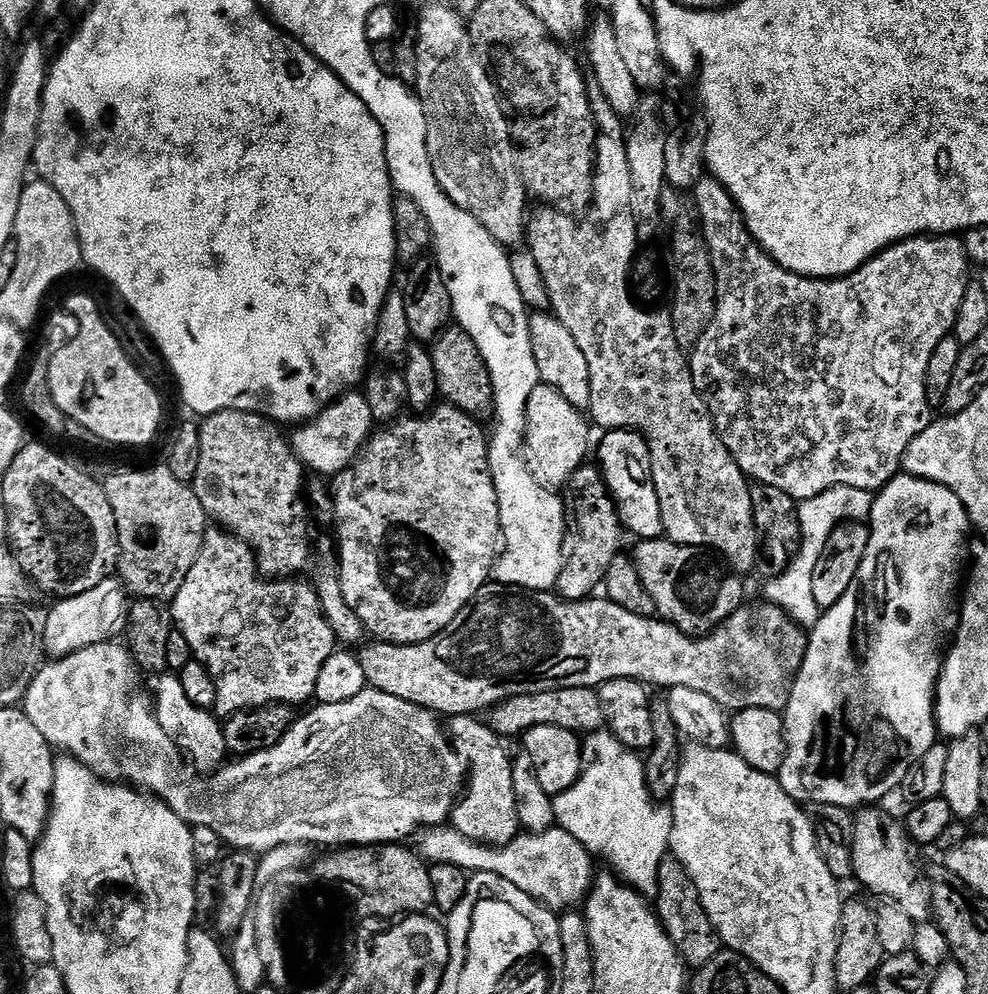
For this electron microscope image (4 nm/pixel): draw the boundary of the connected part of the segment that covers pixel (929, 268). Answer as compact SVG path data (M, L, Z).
M706 174L700 179L694 189L695 196L698 224L716 275L716 313L698 346L691 349L690 363L694 386L708 405L708 413L716 423L720 441L728 447L728 453L735 458L736 465L744 471L745 476L757 484L778 486L778 490L786 490L786 494L798 502L814 498L831 488L861 488L875 493L898 475L910 442L914 442L914 438L918 438L918 434L922 434L922 430L926 430L934 419L934 408L926 394L926 366L930 366L930 354L934 354L938 342L945 340L955 329L958 310L970 283L970 261L964 250L963 239L956 234L913 236L910 240L900 240L883 248L848 276L818 280L786 270L773 256L768 255L764 247L749 234L748 223L744 221L739 206L732 201L732 195L711 175Z

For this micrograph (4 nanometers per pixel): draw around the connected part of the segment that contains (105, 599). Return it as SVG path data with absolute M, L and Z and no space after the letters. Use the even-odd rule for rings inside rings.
M109 578L94 586L94 590L86 590L86 594L77 596L65 596L52 608L52 613L47 613L44 622L44 650L49 657L59 658L69 656L84 647L92 644L102 644L112 642L117 639L128 627L128 610L130 607L130 593L119 579Z

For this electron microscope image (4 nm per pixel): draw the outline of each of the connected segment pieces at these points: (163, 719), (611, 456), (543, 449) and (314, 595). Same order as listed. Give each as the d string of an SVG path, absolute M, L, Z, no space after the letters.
M164 674L157 679L154 693L155 716L166 735L179 746L191 765L202 774L217 771L227 759L228 747L221 721L207 709L194 706L183 689L179 675Z
M613 428L605 431L600 440L598 467L608 484L616 503L621 525L636 535L637 541L658 540L665 535L662 522L662 506L658 502L658 490L654 486L652 455L643 435L631 428Z
M541 383L530 393L526 448L534 461L535 471L542 477L545 485L567 484L574 470L578 470L589 459L588 424L590 428L589 417L581 409L570 406L570 402L566 402L566 398L562 398L562 394L554 390L554 386Z
M209 527L204 545L190 570L182 590L170 602L175 627L186 634L193 657L214 678L218 690L215 715L227 718L249 708L268 708L272 704L304 704L316 695L318 674L326 658L337 651L338 641L324 617L320 595L304 578L265 578L256 566L256 553L246 543L219 527Z

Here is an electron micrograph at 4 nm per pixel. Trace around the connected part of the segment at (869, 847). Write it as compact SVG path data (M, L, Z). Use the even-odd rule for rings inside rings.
M864 806L855 813L852 822L852 871L855 881L859 881L866 889L880 896L879 899L897 906L915 924L927 923L932 915L931 887L923 873L916 868L912 849L914 848L905 825L900 820L896 821L890 813L883 812L880 806Z

